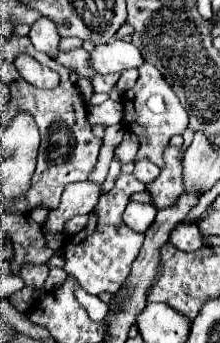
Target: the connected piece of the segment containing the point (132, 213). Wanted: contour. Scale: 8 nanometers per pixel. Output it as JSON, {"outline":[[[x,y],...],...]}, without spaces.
{"outline":[[[131,202],[131,204],[127,204],[127,208],[125,208],[123,222],[125,222],[131,230],[143,234],[143,232],[153,224],[155,214],[157,214],[157,210],[155,210],[151,204]]]}

